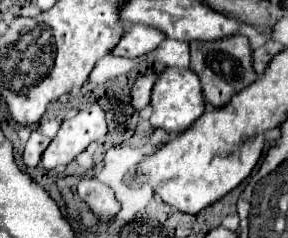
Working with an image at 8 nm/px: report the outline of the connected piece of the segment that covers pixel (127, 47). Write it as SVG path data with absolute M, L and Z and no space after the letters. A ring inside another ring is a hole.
M133 24L129 28L121 42L115 46L113 54L123 58L137 58L153 52L161 42L165 40L165 34L159 32L159 28L147 28L145 24Z

